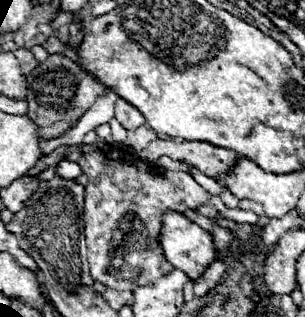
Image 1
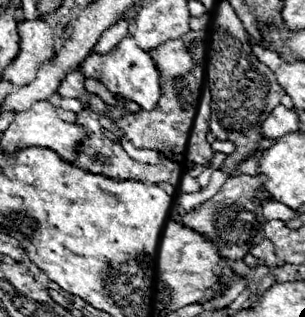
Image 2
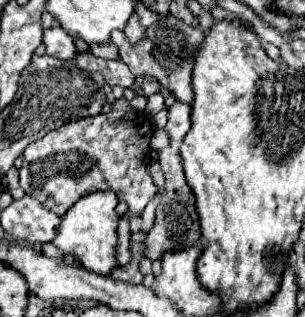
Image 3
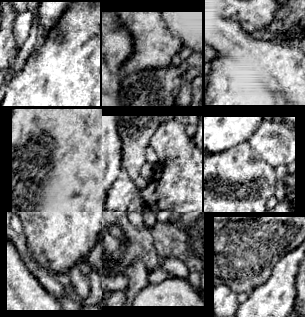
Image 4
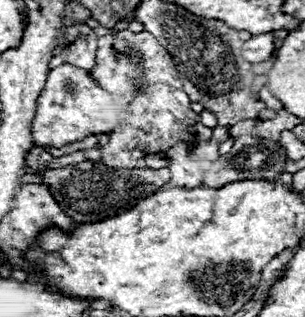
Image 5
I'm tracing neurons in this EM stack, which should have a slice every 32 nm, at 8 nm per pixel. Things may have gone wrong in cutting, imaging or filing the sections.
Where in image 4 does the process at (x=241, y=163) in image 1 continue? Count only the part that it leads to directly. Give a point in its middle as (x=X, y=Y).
(x=154, y=47)

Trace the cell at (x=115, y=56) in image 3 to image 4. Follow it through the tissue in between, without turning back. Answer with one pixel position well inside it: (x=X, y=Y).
(x=176, y=267)

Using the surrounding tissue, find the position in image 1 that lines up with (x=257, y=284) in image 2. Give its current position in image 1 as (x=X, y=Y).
(x=34, y=32)

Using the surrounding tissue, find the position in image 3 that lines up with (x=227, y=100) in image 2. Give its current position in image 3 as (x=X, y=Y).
(x=64, y=105)

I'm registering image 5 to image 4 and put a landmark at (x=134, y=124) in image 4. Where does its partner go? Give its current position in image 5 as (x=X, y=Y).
(x=118, y=191)

